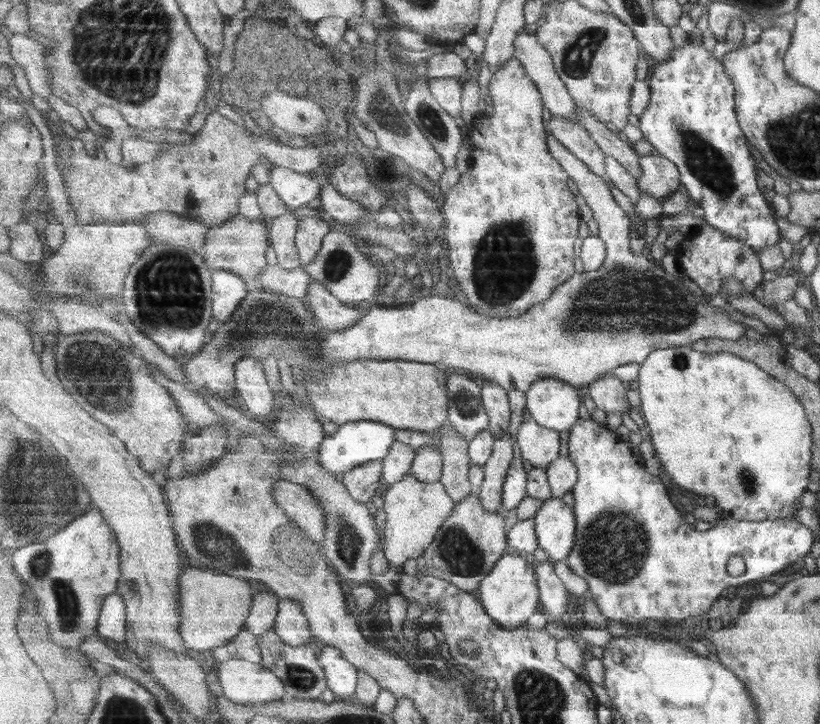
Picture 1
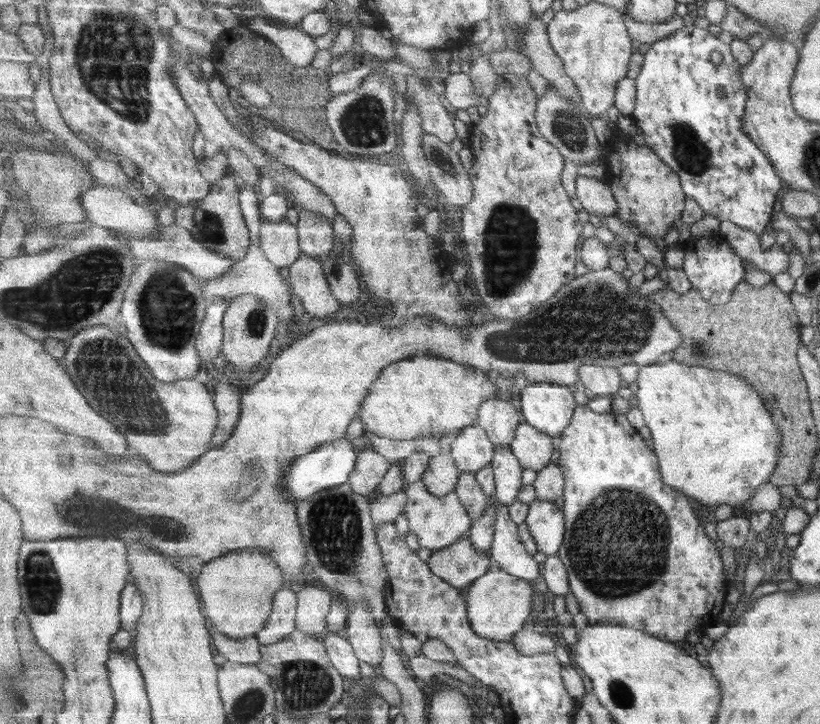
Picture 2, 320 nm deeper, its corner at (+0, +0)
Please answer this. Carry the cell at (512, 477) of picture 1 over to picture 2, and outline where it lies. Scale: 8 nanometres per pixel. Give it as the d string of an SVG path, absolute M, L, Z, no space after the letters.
M509 445L496 446L494 460L492 461L493 473L496 479L496 492L494 496L509 506L518 499L518 494L523 487L521 476L523 467Z

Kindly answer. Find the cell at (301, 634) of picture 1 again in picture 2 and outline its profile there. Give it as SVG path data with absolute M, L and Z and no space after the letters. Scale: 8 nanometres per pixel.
M309 586L298 592L297 596L297 628L319 637L327 635L327 616L331 610L331 594L321 588Z

